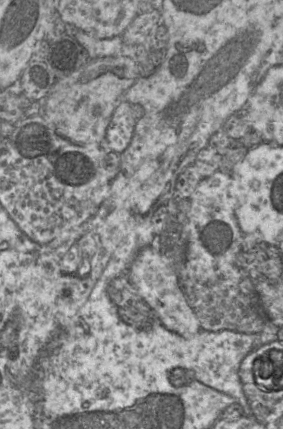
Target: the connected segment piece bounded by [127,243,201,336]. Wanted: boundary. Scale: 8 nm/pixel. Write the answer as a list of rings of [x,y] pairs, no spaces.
[[[156,243],[138,252],[127,271],[127,277],[151,307],[156,320],[167,329],[182,336],[191,336],[201,330],[199,320],[188,304],[176,270],[156,247]]]

